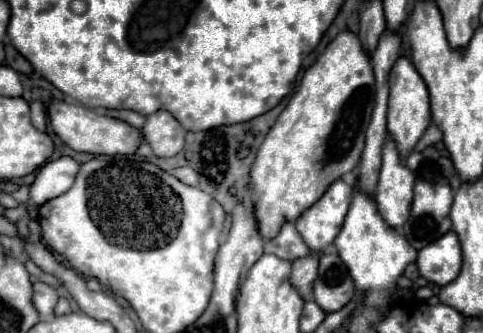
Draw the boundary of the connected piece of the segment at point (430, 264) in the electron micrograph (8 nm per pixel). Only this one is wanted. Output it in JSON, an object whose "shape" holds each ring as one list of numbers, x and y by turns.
{"shape":[[448,231,440,239,432,241,428,247,418,251,420,275,436,285,448,285,462,267,462,249,458,235]]}

